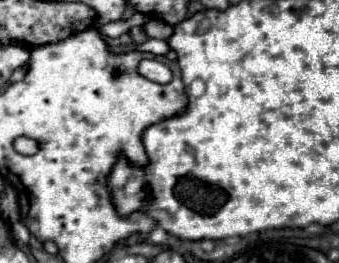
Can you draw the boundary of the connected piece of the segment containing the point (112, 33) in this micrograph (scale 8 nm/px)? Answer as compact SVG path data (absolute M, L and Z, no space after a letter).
M120 20L120 22L110 22L110 24L104 24L104 26L100 28L100 32L102 32L104 36L108 36L108 38L116 38L116 36L128 32L128 26L124 24L124 20Z

